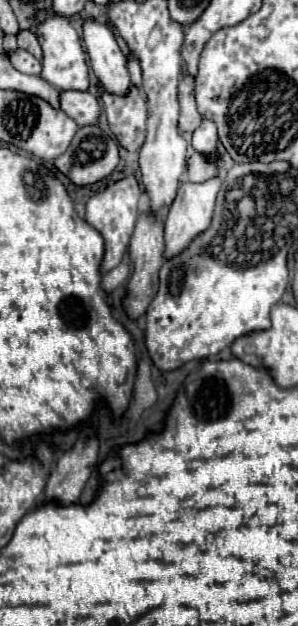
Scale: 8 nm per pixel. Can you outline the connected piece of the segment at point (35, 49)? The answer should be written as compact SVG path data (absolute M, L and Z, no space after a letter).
M32 31L18 33L18 49L24 49L24 51L32 53L36 59L40 59L40 43Z

